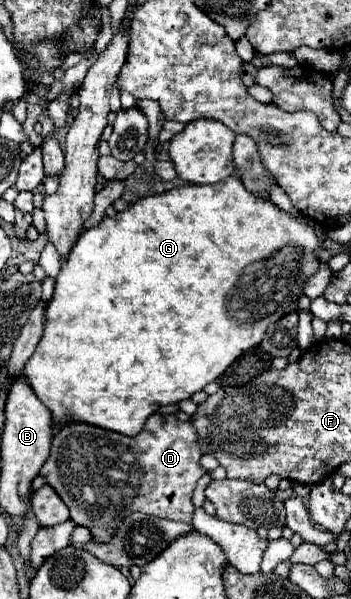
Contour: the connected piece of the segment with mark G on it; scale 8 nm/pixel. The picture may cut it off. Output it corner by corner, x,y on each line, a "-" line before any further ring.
229,176
221,184
187,184
181,188
173,188
163,194
153,194
139,198
137,202
129,204
123,212
115,216
103,218
97,226
81,232
77,244
73,246
69,258
65,260
57,282
53,298
47,306
47,322
43,338
29,362
25,364
25,378
39,396
39,400
51,410
55,428
61,428
65,422
87,422
93,426
109,428
121,434
137,434
143,430
145,420
157,412
159,406
177,404
191,394
203,390
205,384
217,380
243,352
251,350
263,340
263,334
269,324
277,322
279,318
297,312
299,298
305,294
307,280
319,270
319,250
323,250
323,240
317,234
319,226
307,224
305,220
277,208
271,200
251,194
239,176

